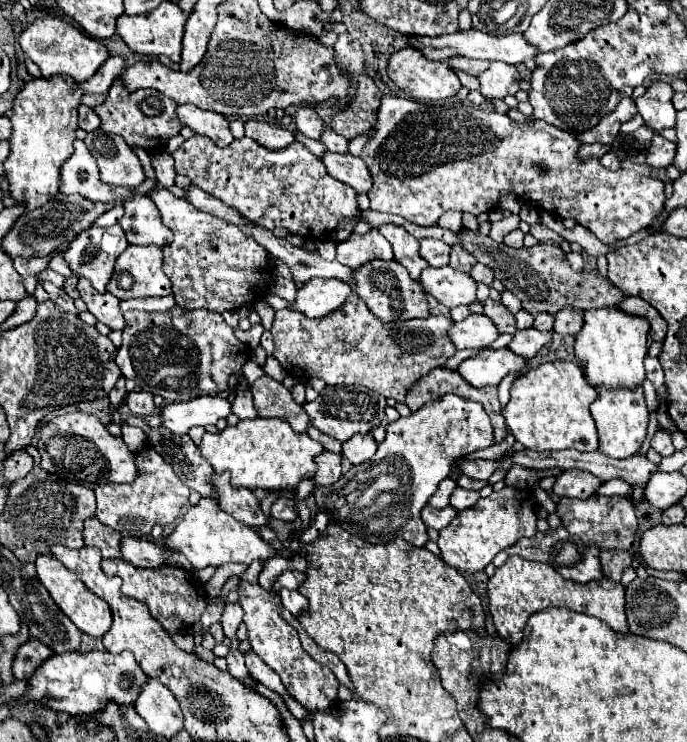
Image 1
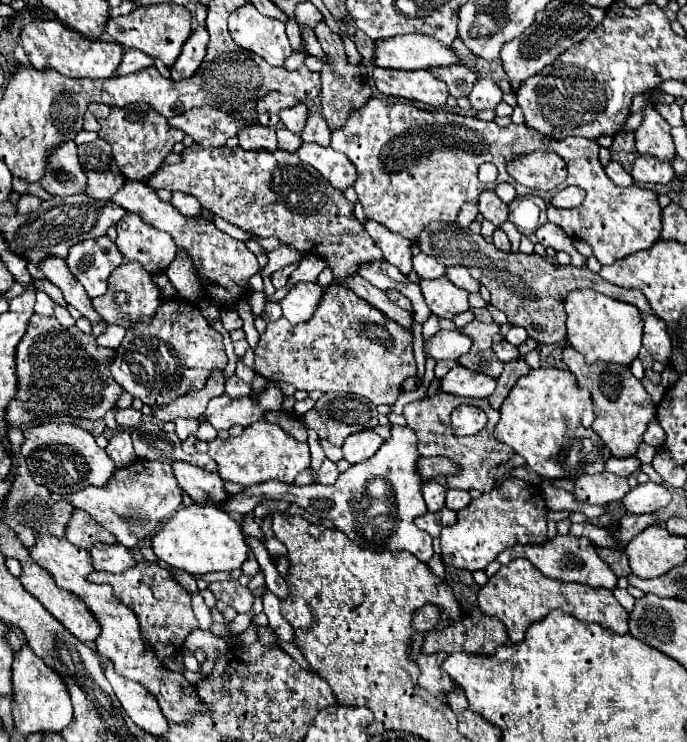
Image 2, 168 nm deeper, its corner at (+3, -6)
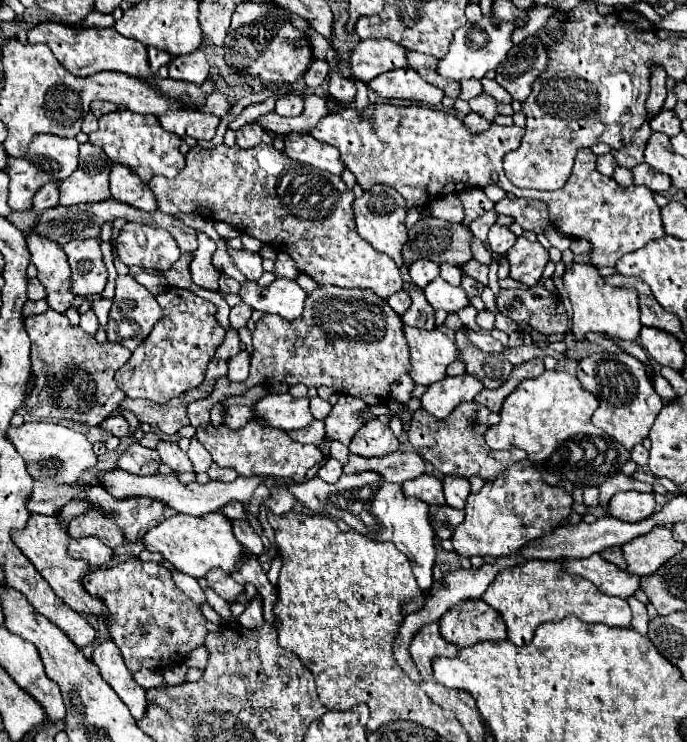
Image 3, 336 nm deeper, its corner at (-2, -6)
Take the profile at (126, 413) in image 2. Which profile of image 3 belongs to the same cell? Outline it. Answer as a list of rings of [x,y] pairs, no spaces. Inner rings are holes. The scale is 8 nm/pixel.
[[[112,415],[112,417],[108,417],[108,421],[104,421],[102,427],[108,429],[108,431],[110,431],[112,435],[116,435],[116,437],[128,435],[128,429],[130,429],[128,421],[126,421],[122,415]]]

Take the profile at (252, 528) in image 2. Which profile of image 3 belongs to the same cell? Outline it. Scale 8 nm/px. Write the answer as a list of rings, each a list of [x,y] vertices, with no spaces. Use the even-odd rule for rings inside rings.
[[[232,501],[232,503],[228,503],[226,507],[222,507],[222,511],[224,511],[224,515],[228,517],[228,519],[244,519],[244,521],[248,521],[248,515],[246,515],[246,507],[242,505],[242,503],[238,503],[238,501]]]

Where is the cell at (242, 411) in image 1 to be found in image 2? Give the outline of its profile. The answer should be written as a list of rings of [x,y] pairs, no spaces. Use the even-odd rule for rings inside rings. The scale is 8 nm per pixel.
[[[231,375],[231,377],[225,379],[225,393],[231,399],[239,399],[243,395],[249,395],[251,393],[251,387],[243,379],[239,379],[237,375]]]

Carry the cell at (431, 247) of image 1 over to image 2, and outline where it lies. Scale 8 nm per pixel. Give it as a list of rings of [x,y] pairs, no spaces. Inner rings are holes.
[[[423,253],[413,257],[413,269],[419,279],[437,279],[445,273],[445,267],[441,263],[437,263],[435,257],[423,255]]]

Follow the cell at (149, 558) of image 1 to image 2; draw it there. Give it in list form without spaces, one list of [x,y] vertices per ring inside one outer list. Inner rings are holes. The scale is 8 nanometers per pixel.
[[[95,543],[89,549],[89,555],[91,555],[91,565],[95,567],[95,571],[121,573],[123,569],[129,569],[131,565],[135,565],[131,551],[119,543],[115,543],[115,545]]]

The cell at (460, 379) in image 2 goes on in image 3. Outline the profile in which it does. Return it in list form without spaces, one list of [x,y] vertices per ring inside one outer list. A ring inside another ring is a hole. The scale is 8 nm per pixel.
[[[468,373],[444,377],[444,381],[428,387],[428,391],[422,395],[422,409],[438,419],[446,419],[458,403],[472,401],[482,389],[484,385],[480,385],[480,381]]]

